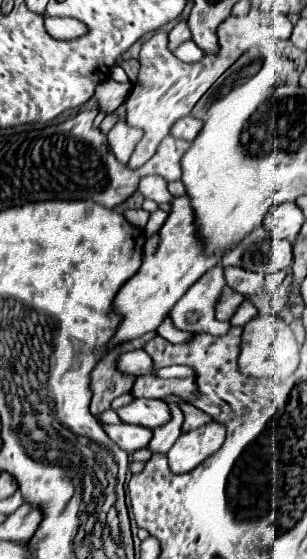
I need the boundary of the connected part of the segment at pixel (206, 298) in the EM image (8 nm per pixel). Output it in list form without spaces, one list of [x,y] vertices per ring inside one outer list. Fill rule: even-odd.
[[[216,264],[202,276],[170,310],[170,320],[178,330],[208,332],[212,336],[224,336],[230,330],[228,322],[216,320],[216,304],[222,288],[226,286],[224,268]]]

